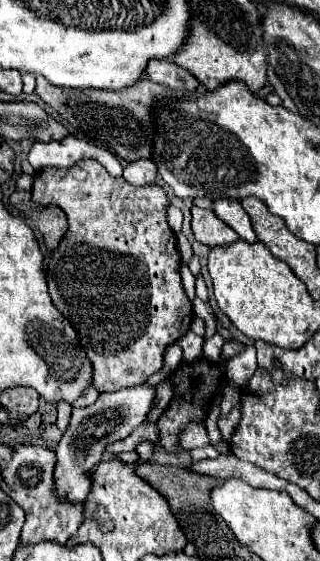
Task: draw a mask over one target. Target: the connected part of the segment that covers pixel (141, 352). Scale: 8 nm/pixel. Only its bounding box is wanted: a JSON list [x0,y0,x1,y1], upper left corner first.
[33,159,193,393]

